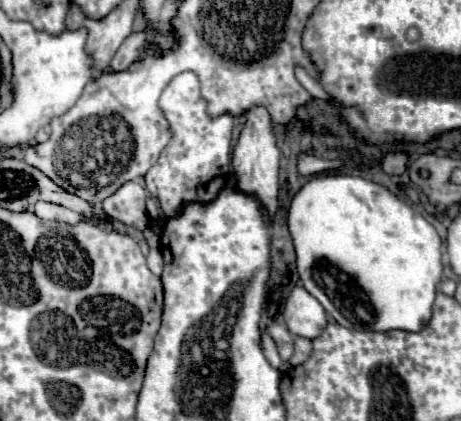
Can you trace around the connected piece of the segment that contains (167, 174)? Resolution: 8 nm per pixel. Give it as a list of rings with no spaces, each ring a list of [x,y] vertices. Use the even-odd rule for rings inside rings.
[[[182,72],[176,76],[160,96],[160,110],[170,124],[172,138],[160,152],[158,162],[146,172],[146,188],[158,198],[164,216],[174,218],[186,204],[208,204],[220,190],[212,184],[222,186],[230,172],[232,162],[232,116],[220,116],[210,120],[206,114],[206,102],[200,96],[200,82],[194,72]],[[210,186],[212,190],[198,190]]]

